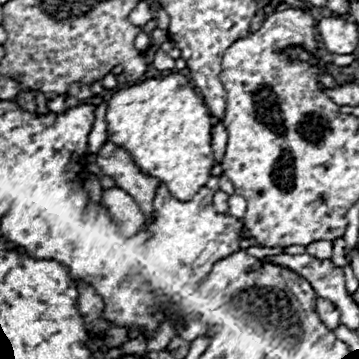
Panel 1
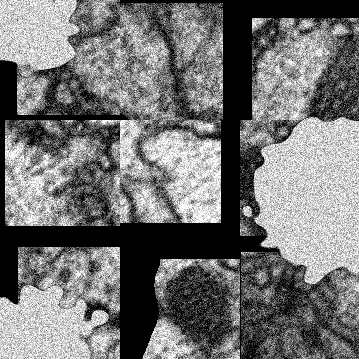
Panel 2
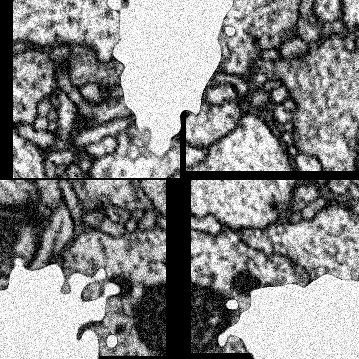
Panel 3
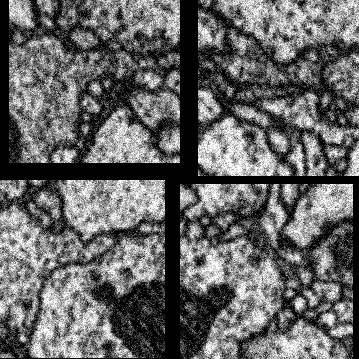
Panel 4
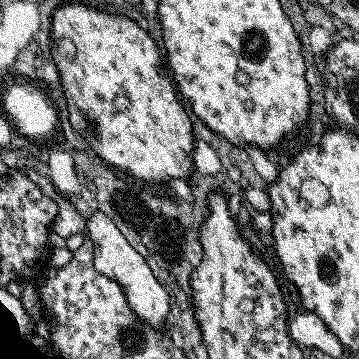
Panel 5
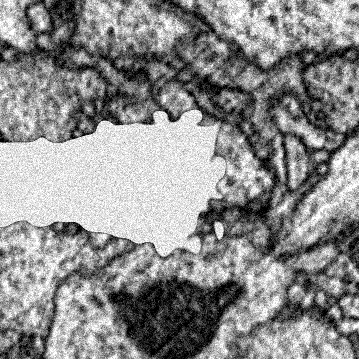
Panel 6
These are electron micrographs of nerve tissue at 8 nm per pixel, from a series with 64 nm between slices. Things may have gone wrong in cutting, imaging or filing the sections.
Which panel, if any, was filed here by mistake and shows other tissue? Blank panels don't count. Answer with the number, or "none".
5

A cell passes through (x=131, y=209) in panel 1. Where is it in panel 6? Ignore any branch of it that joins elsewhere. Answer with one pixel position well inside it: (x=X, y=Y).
(x=169, y=95)

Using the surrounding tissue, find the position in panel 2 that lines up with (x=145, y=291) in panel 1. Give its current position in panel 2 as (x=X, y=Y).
(x=303, y=324)

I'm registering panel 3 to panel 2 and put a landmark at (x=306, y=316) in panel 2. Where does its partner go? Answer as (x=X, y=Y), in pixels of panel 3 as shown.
(x=98, y=114)

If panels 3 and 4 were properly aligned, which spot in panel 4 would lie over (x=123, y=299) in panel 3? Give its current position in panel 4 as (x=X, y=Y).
(x=215, y=306)

